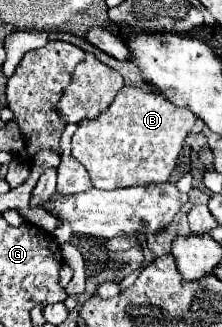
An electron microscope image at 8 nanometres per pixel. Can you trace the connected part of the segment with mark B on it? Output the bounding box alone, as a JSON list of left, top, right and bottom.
[71,87,193,189]

